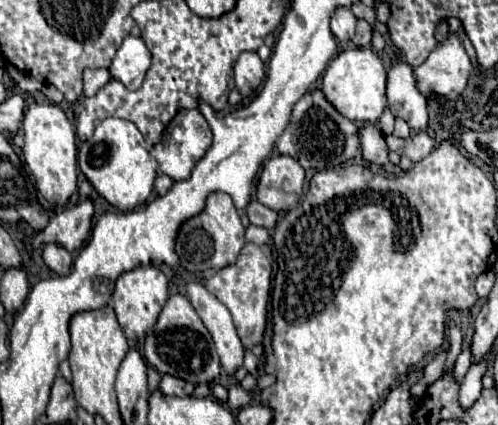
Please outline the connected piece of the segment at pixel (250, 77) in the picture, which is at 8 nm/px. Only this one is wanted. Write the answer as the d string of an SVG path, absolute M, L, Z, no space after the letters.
M242 53L238 57L234 65L234 79L236 79L236 89L244 99L254 95L254 91L264 81L264 75L266 75L266 67L256 53Z

